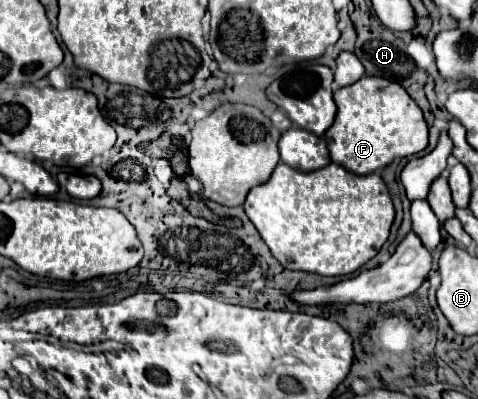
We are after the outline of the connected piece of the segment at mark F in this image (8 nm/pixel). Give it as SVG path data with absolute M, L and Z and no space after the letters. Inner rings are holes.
M363 76L351 86L333 92L337 116L325 132L331 160L353 174L381 172L395 158L413 156L427 148L429 126L421 108L407 94L407 90L381 76Z

